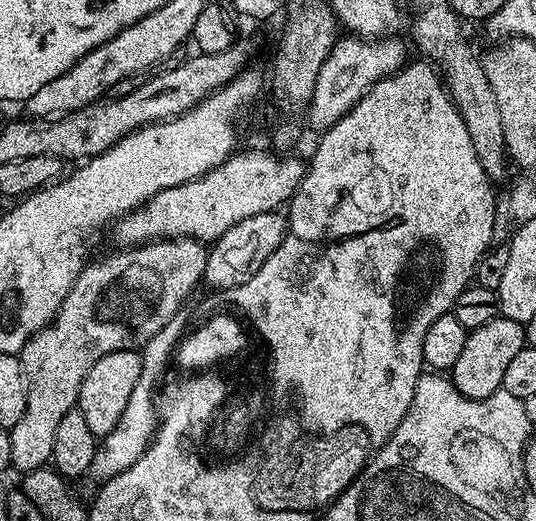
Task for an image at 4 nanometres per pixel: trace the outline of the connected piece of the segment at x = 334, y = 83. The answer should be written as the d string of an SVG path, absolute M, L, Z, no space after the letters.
M395 35L378 39L343 36L336 40L317 75L317 87L313 91L309 121L310 124L312 121L319 131L328 129L333 123L340 121L377 82L403 68L408 60L406 47L395 38Z

